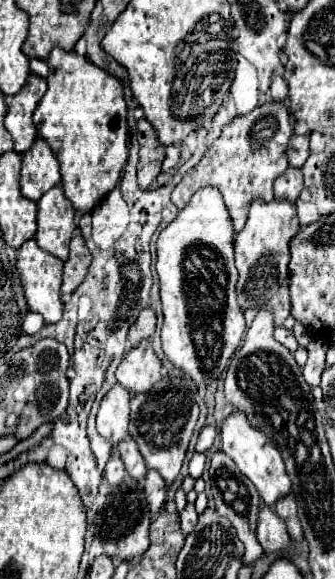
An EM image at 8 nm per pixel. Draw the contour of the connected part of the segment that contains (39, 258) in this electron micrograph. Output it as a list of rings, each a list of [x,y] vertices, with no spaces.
[[[27,240],[21,248],[19,248],[19,256],[17,256],[17,270],[21,274],[23,280],[23,288],[25,288],[25,298],[27,304],[31,308],[31,312],[39,312],[45,318],[45,324],[53,324],[61,320],[61,312],[63,312],[63,302],[61,302],[61,274],[63,274],[63,260],[59,260],[57,256],[51,256],[49,252],[43,252],[35,240]]]

